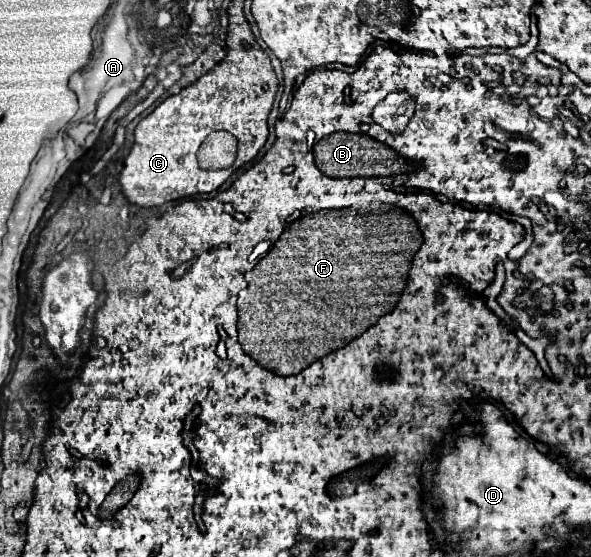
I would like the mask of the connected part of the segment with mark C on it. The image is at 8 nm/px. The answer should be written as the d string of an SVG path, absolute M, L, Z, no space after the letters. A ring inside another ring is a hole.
M248 22L228 28L228 56L206 72L200 80L184 88L180 94L168 96L136 126L136 142L124 160L120 174L122 192L130 204L152 208L172 200L180 200L194 194L208 194L218 190L242 164L250 162L266 144L269 127L266 118L272 110L276 96L276 74L270 58L256 44ZM236 62L242 64L236 64ZM232 100L232 106L230 106ZM226 130L238 140L236 162L222 172L206 172L196 162L196 152L208 132Z

